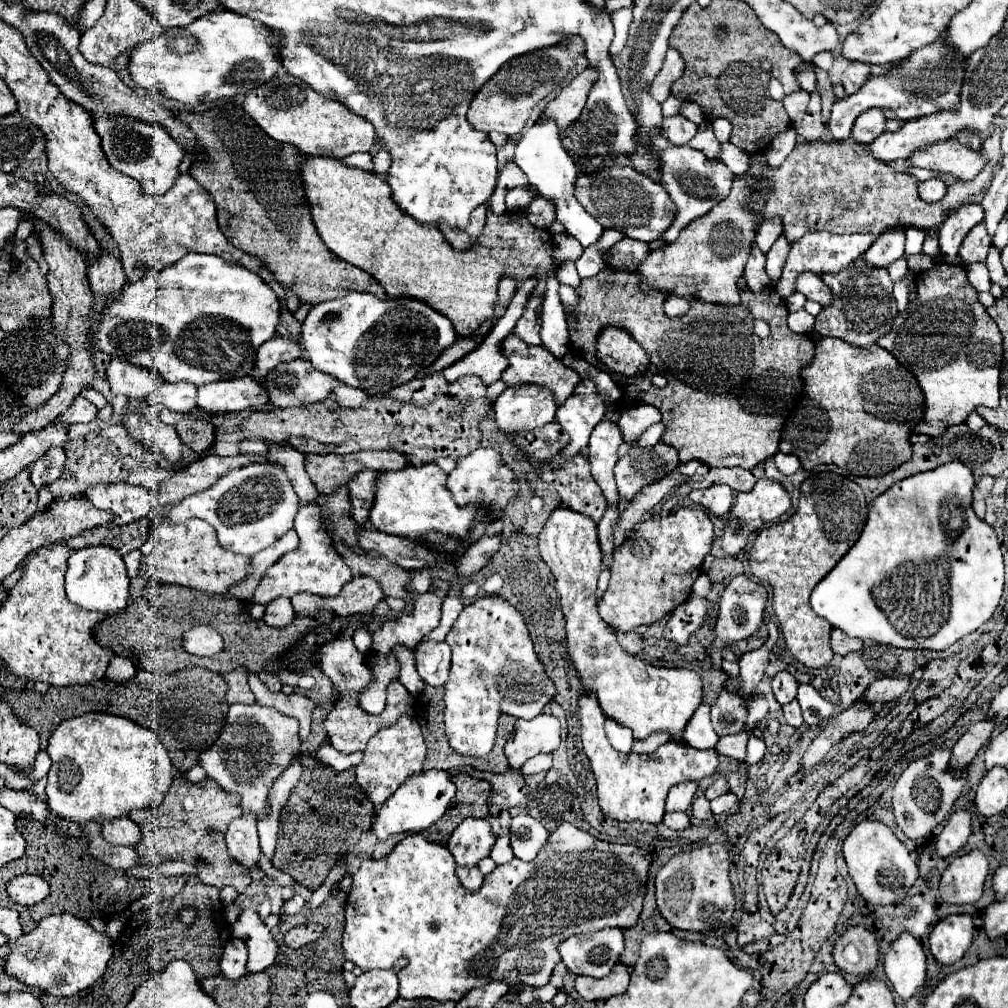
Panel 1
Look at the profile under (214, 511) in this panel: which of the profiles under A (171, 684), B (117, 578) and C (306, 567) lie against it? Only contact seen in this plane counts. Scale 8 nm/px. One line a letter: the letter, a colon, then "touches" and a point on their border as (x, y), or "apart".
A: apart
B: apart
C: touches (295, 515)

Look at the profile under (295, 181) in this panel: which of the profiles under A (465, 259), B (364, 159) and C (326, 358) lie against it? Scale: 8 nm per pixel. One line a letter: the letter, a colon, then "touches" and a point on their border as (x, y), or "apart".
A: touches (324, 242)
B: apart
C: touches (349, 293)

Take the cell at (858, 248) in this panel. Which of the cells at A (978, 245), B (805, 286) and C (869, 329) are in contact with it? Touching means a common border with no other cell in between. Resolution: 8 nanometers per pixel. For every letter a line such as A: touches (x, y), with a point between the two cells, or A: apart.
A: apart
B: touches (804, 272)
C: touches (843, 269)

